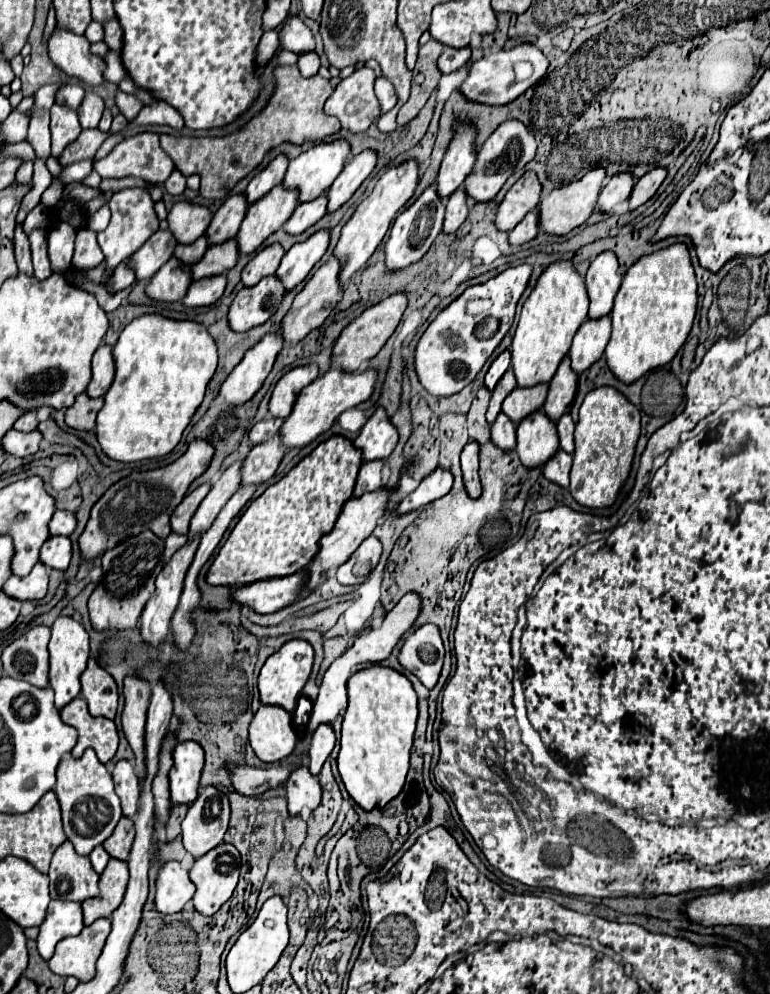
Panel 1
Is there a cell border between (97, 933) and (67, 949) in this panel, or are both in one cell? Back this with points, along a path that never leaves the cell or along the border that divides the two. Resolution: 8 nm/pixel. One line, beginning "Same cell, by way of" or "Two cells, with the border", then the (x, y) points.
Same cell, by way of (85, 948)

